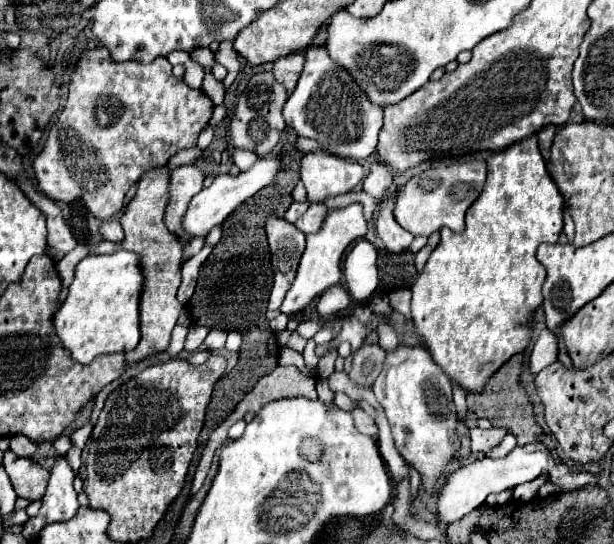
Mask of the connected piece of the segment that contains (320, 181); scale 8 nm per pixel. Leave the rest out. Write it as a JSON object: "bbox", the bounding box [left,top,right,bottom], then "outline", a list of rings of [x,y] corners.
{"bbox":[301,151,365,203],"outline":[[[323,151],[305,153],[301,161],[301,181],[305,183],[309,203],[349,193],[363,177],[365,169],[359,163]]]}

